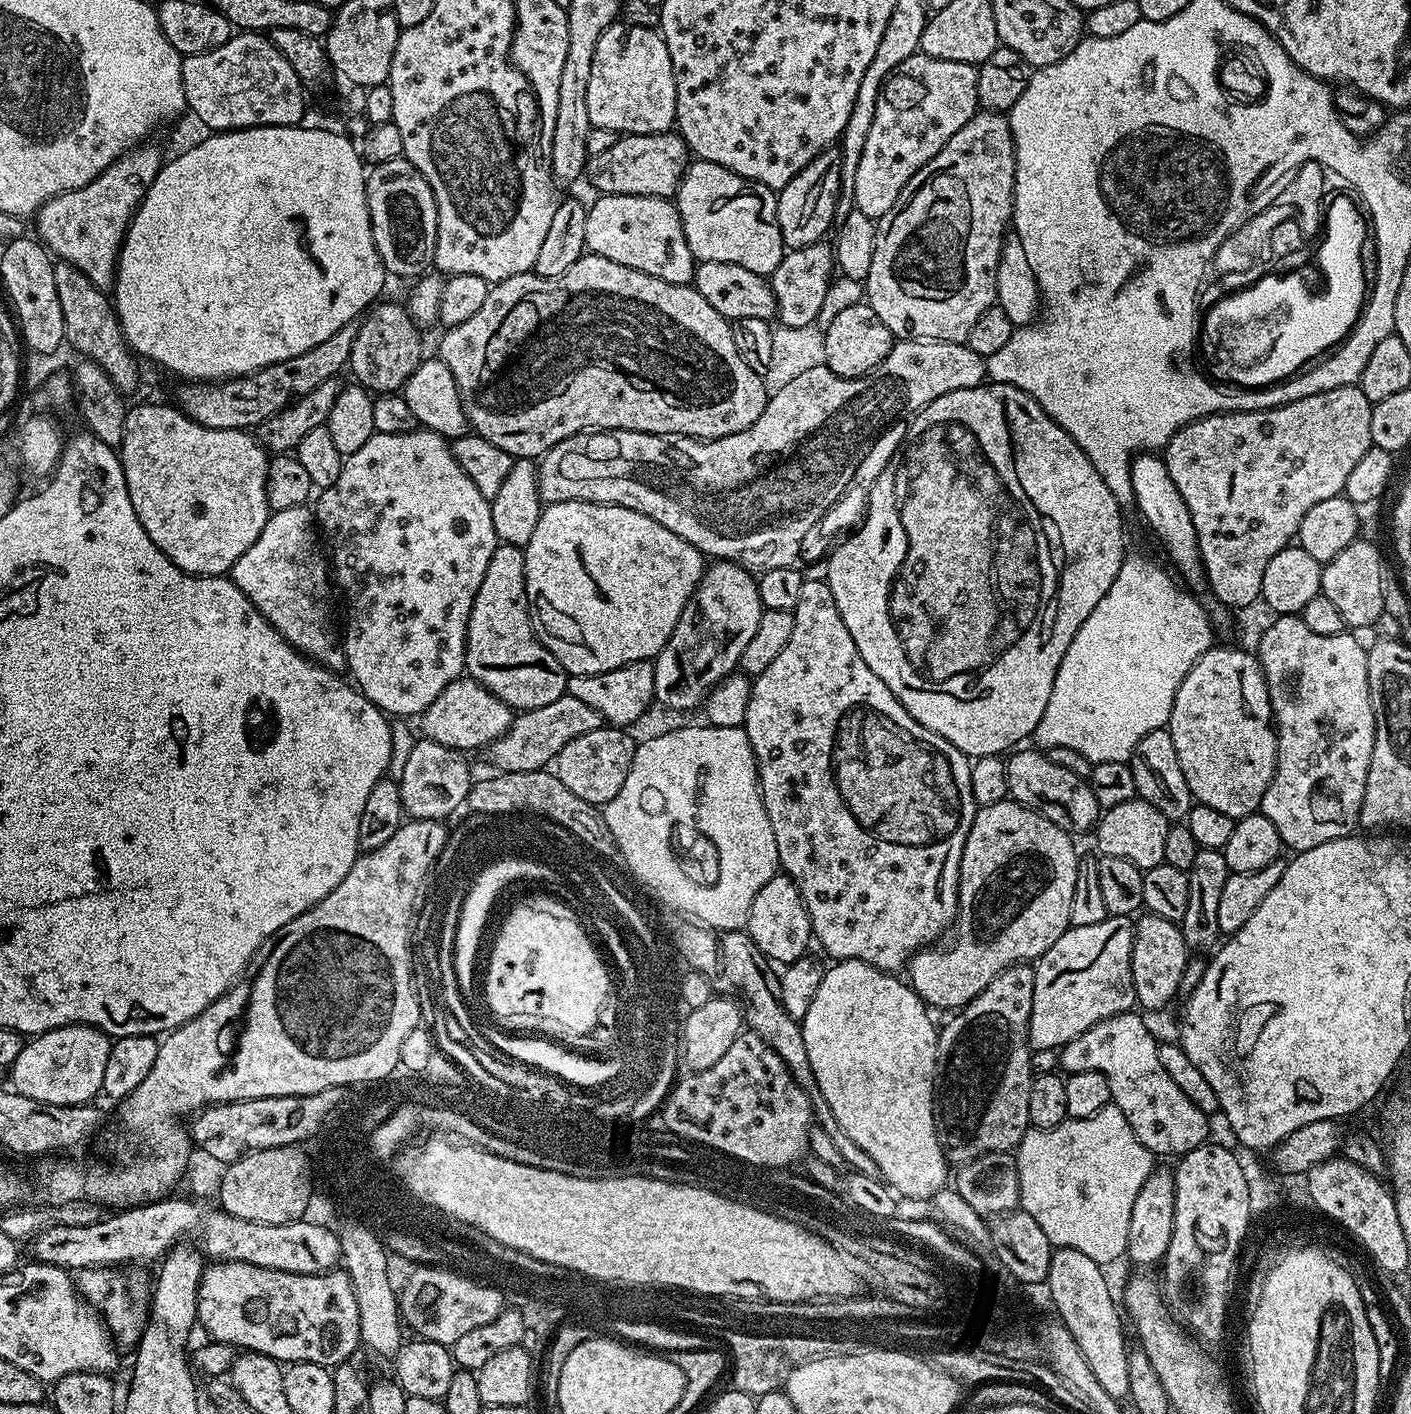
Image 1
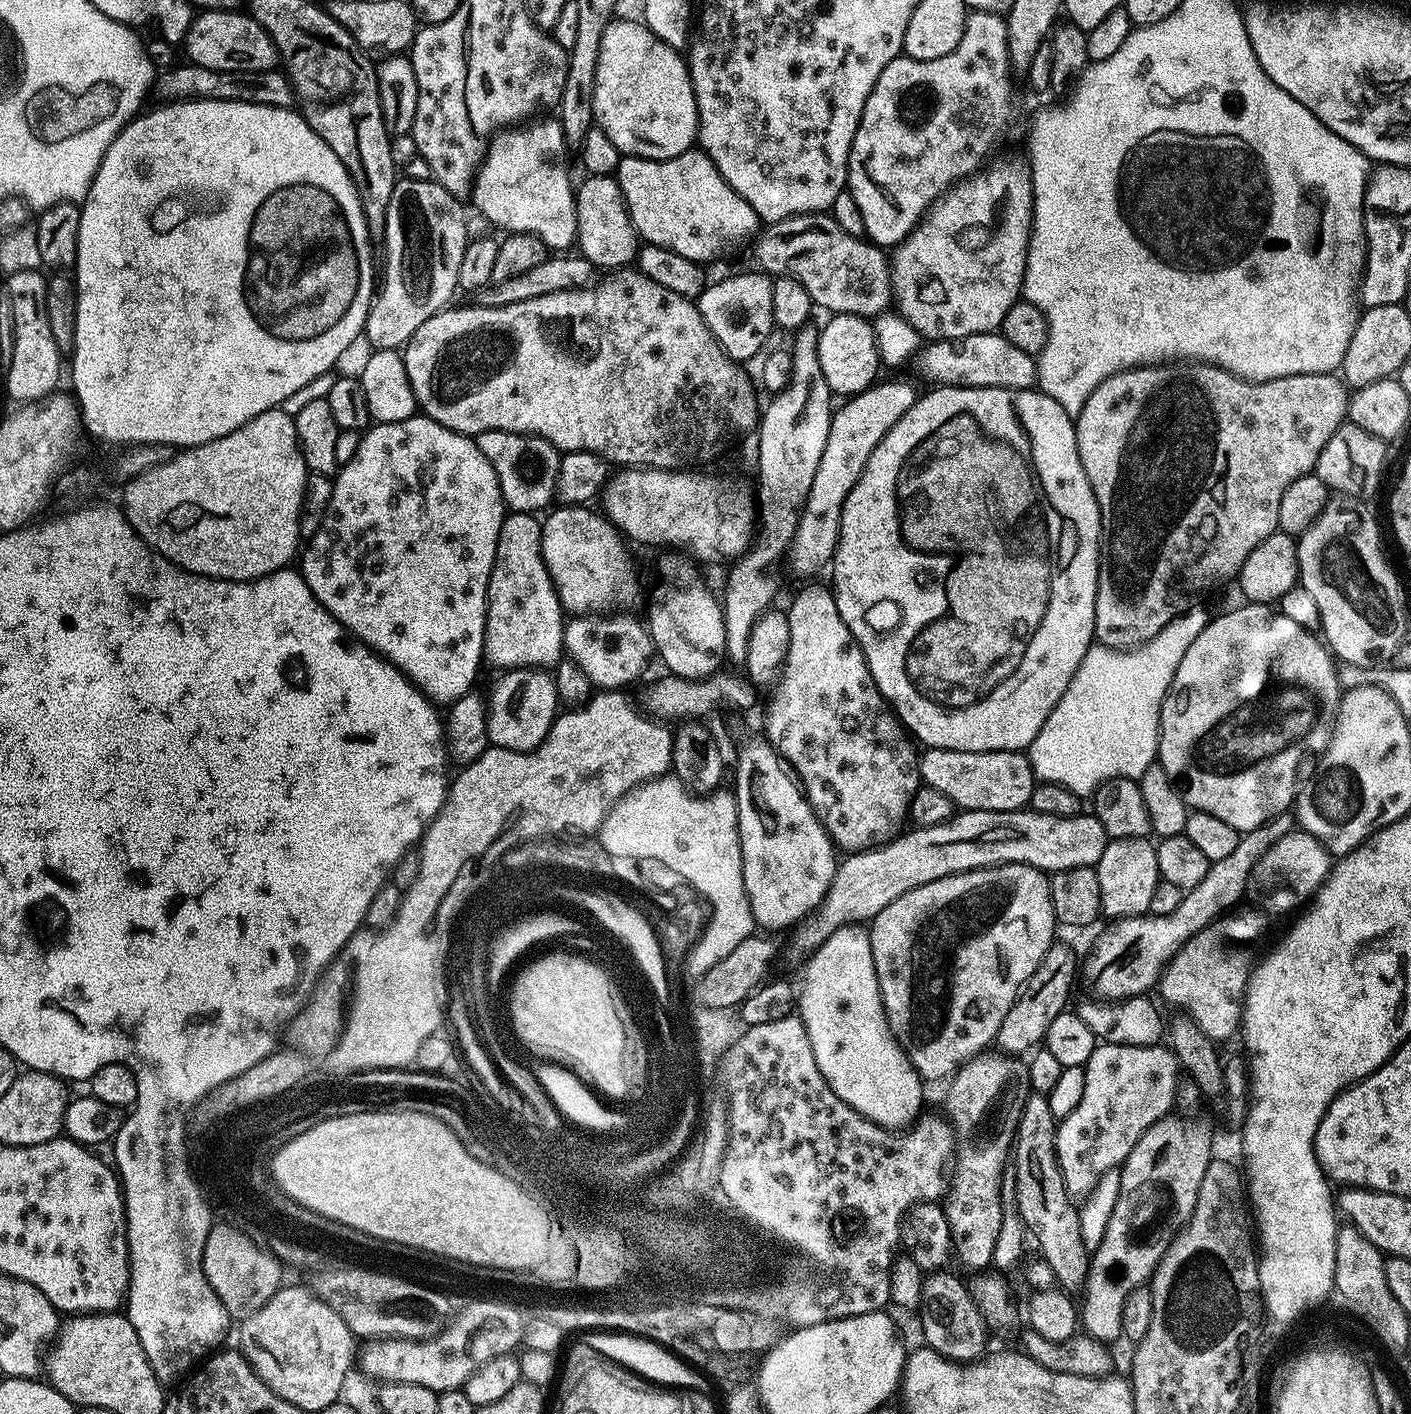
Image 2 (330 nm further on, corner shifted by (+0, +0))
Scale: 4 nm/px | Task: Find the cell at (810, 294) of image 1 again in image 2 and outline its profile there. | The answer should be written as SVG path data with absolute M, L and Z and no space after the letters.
M763 271L740 272L737 276L728 276L721 284L709 283L704 293L698 297L698 307L706 326L714 334L725 352L737 362L745 362L756 351L765 347L768 335L774 332L772 317L773 277Z

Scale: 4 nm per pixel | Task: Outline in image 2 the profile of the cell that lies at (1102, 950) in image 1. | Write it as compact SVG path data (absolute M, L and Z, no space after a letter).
M1287 811L1275 816L1269 824L1243 833L1237 848L1227 858L1209 863L1206 878L1184 893L1184 901L1178 910L1174 910L1174 914L1125 916L1109 923L1112 925L1097 938L1088 961L1082 964L1082 984L1084 980L1085 990L1092 995L1089 997L1100 1002L1119 1002L1151 993L1151 988L1153 991L1157 987L1166 965L1175 958L1177 950L1207 924L1239 905L1236 903L1248 892L1248 879L1258 858L1262 858L1262 854L1266 854L1278 838L1293 831L1293 828L1293 813Z

